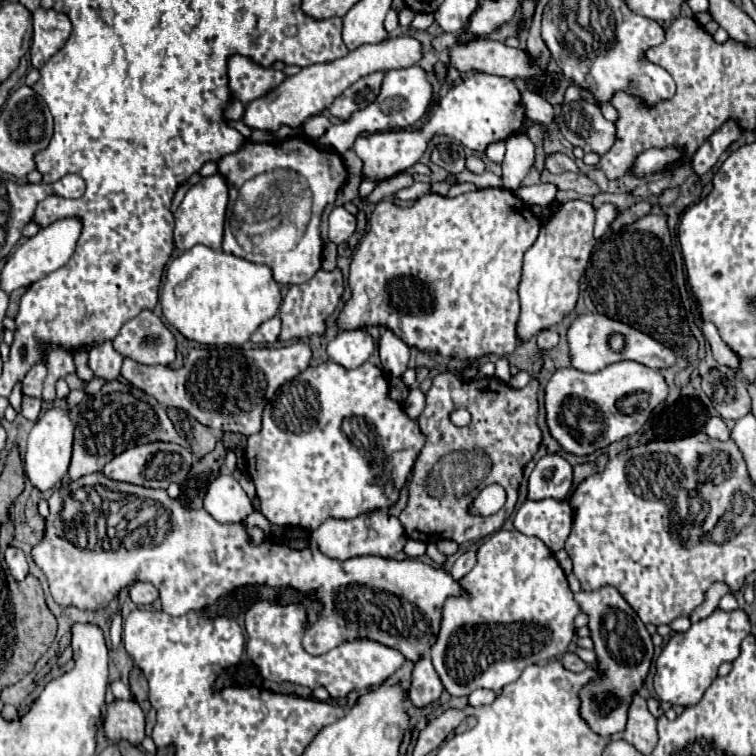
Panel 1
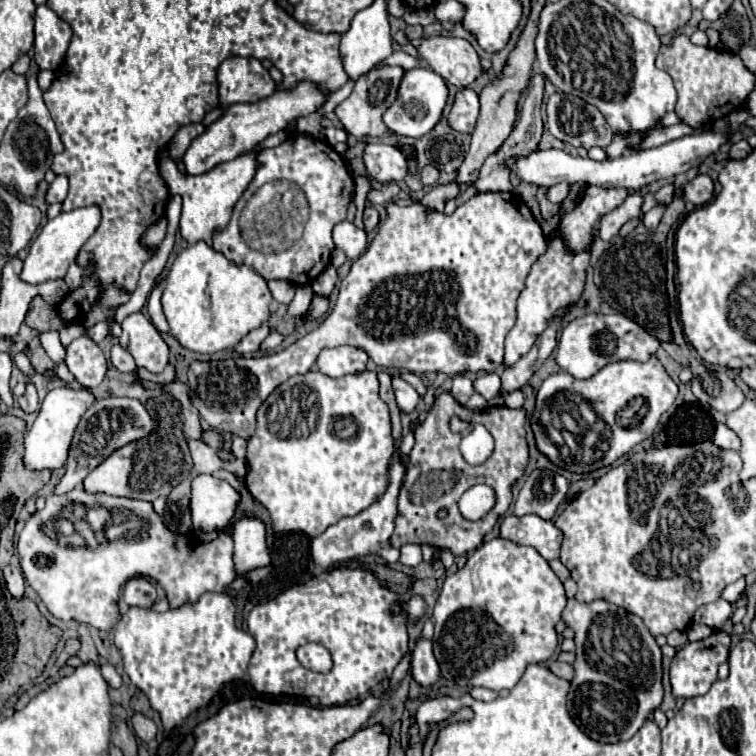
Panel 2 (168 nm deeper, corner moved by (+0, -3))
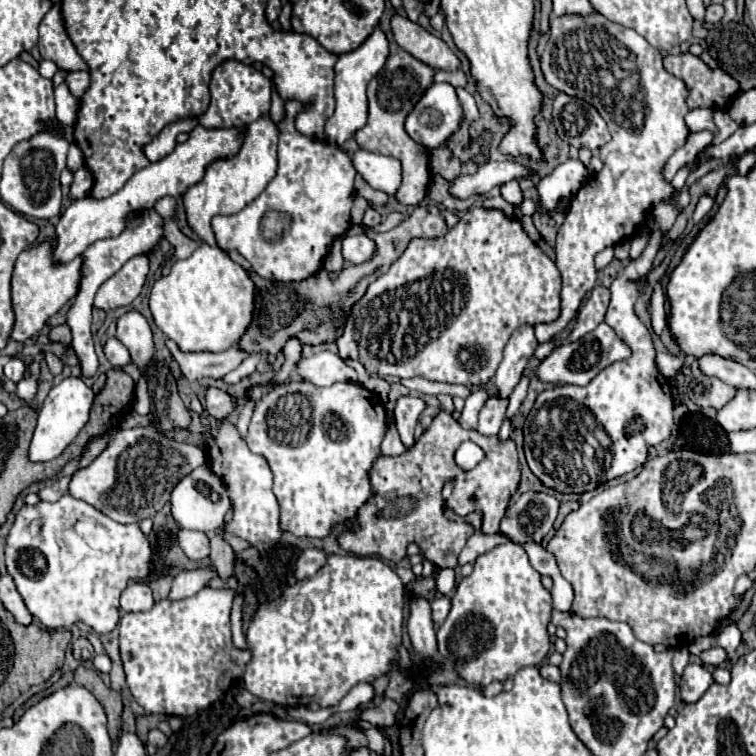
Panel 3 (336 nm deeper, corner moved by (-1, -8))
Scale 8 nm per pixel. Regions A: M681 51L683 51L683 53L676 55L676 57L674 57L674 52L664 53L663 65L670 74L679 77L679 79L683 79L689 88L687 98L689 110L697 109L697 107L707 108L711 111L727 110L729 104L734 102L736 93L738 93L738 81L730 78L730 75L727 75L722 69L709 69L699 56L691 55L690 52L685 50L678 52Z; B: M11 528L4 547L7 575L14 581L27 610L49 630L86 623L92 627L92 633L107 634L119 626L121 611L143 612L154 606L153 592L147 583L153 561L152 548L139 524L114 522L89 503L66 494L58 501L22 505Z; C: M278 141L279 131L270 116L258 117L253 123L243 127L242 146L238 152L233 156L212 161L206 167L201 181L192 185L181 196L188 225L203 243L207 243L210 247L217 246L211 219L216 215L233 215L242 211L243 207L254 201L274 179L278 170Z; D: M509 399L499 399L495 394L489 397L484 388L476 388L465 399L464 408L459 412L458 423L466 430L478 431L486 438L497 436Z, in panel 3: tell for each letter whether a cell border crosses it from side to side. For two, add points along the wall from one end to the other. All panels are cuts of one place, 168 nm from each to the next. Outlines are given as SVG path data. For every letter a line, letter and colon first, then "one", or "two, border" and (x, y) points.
A: one
B: two, border (146, 581), (132, 581), (120, 593), (118, 599), (120, 611)
C: one
D: two, border (489, 397), (479, 410), (475, 430)

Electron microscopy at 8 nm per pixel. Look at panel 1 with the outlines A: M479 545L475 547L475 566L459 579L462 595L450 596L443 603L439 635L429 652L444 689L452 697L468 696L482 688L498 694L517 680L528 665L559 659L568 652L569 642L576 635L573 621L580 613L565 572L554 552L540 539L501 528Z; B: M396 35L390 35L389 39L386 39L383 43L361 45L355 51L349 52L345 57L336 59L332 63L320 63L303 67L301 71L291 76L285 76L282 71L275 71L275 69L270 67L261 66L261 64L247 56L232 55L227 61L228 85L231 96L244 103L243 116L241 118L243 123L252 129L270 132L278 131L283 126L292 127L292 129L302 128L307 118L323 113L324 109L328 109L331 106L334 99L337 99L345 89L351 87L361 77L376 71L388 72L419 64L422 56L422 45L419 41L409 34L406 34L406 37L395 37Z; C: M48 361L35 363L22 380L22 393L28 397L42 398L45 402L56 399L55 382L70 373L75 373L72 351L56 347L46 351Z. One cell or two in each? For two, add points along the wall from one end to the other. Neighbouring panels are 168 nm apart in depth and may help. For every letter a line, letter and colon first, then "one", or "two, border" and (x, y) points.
A: one
B: two, border (285, 78), (266, 93), (244, 104)
C: two, border (46, 364), (47, 374), (41, 388), (42, 397)

